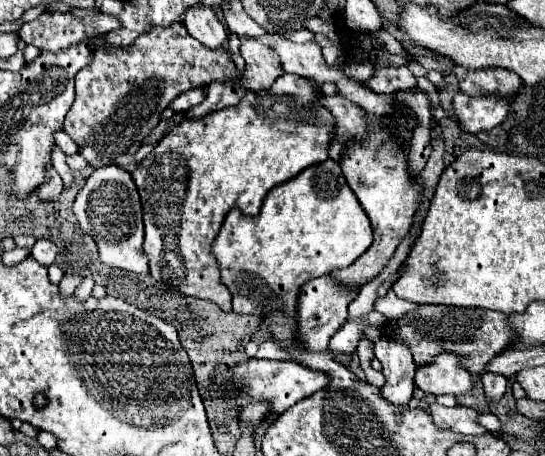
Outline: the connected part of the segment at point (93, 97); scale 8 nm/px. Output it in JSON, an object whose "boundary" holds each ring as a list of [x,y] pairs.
{"boundary":[[[184,25],[154,27],[154,29],[150,29],[150,33],[144,33],[142,37],[138,37],[138,41],[136,41],[130,49],[112,49],[110,53],[96,49],[96,51],[92,51],[92,55],[94,55],[94,57],[92,57],[92,63],[90,63],[88,67],[84,67],[84,69],[76,75],[76,101],[74,101],[74,105],[70,107],[70,111],[68,111],[66,119],[64,119],[64,131],[76,141],[76,145],[80,147],[80,155],[82,155],[90,165],[118,165],[118,167],[124,167],[126,171],[134,171],[134,169],[136,169],[136,163],[132,161],[132,159],[134,159],[134,153],[140,149],[144,137],[152,131],[152,127],[158,125],[160,113],[162,113],[162,111],[168,107],[168,103],[170,103],[174,97],[178,97],[180,93],[190,91],[190,89],[196,89],[196,87],[198,87],[198,89],[204,89],[204,87],[208,87],[210,83],[240,83],[242,87],[246,87],[246,89],[250,89],[250,91],[268,91],[268,89],[272,87],[272,83],[282,75],[282,65],[278,65],[278,55],[272,51],[272,47],[262,45],[262,43],[256,41],[256,39],[244,39],[244,41],[242,41],[242,57],[246,59],[246,69],[244,69],[244,71],[238,71],[238,67],[236,67],[234,63],[230,63],[230,55],[228,55],[224,49],[212,51],[212,49],[202,47],[194,37],[190,37],[190,33],[186,33],[186,27],[184,27]]]}

